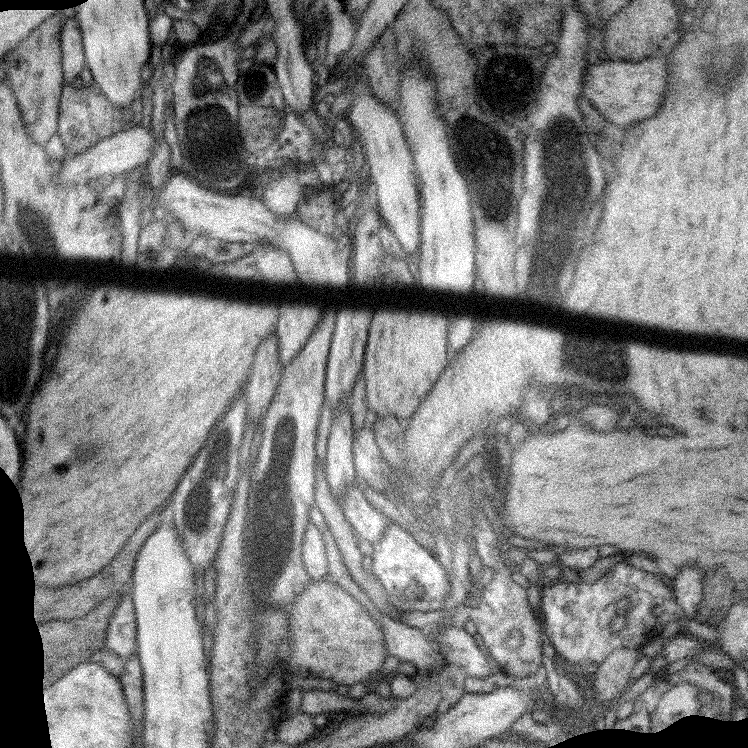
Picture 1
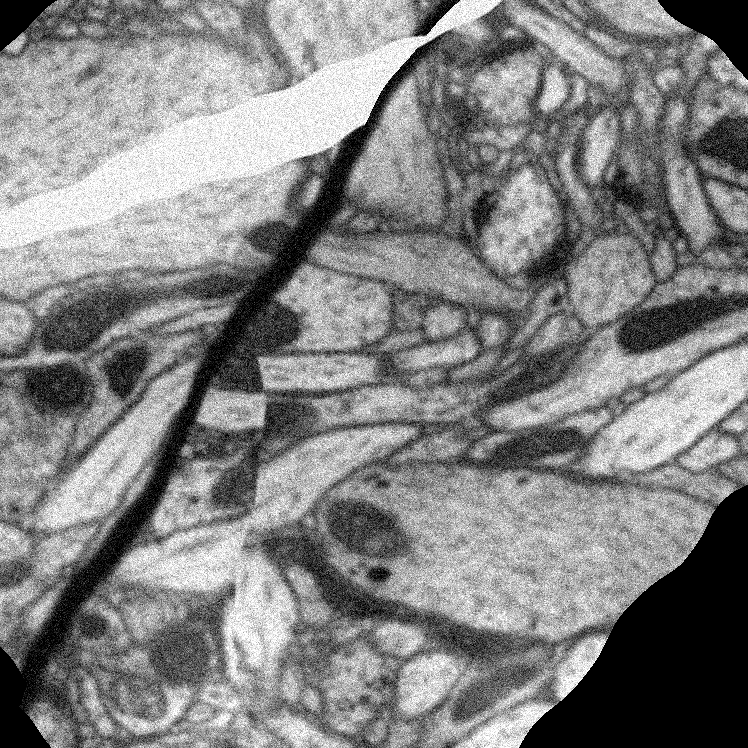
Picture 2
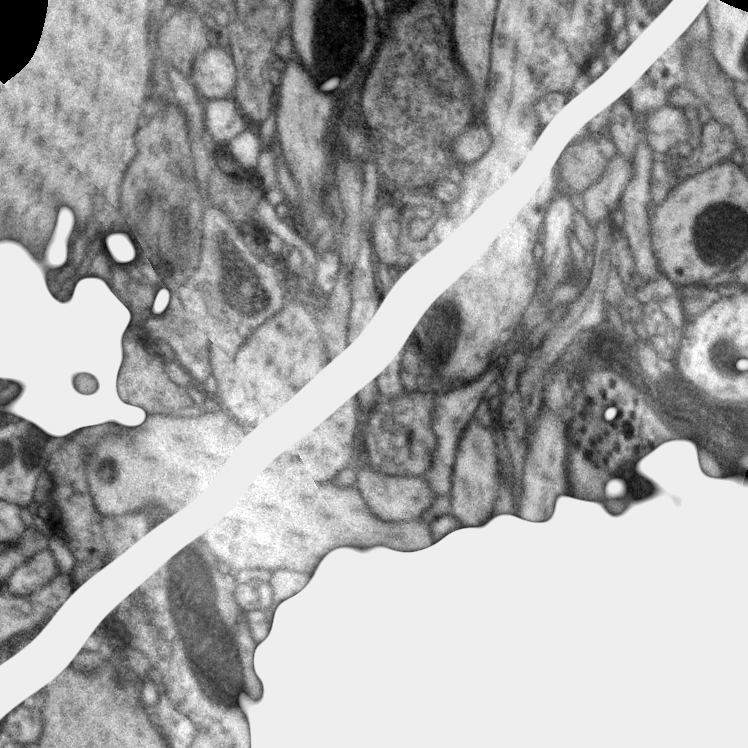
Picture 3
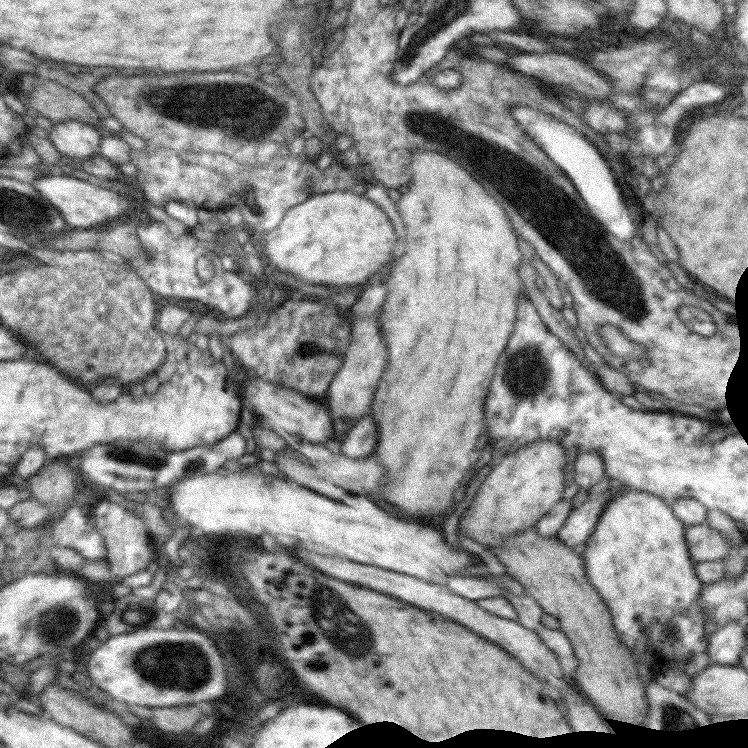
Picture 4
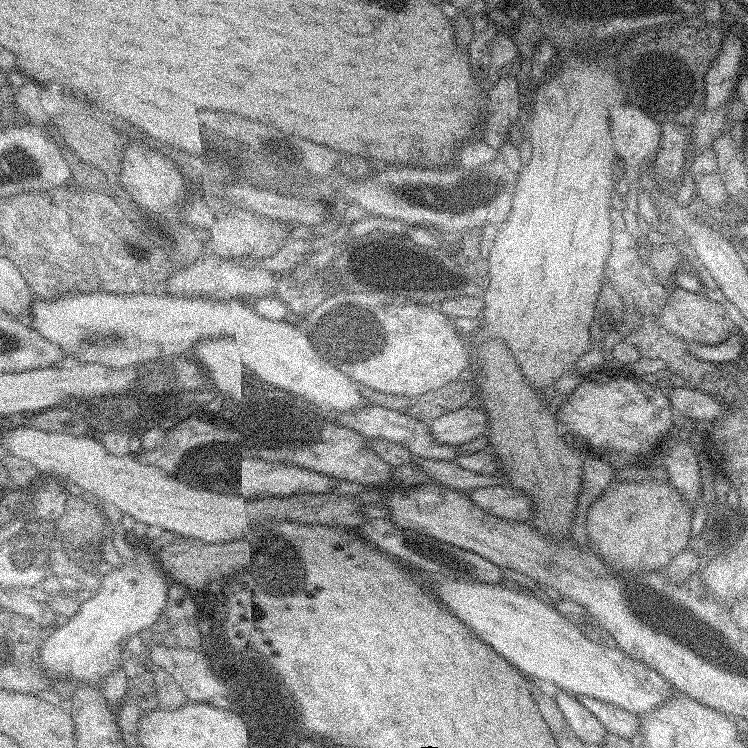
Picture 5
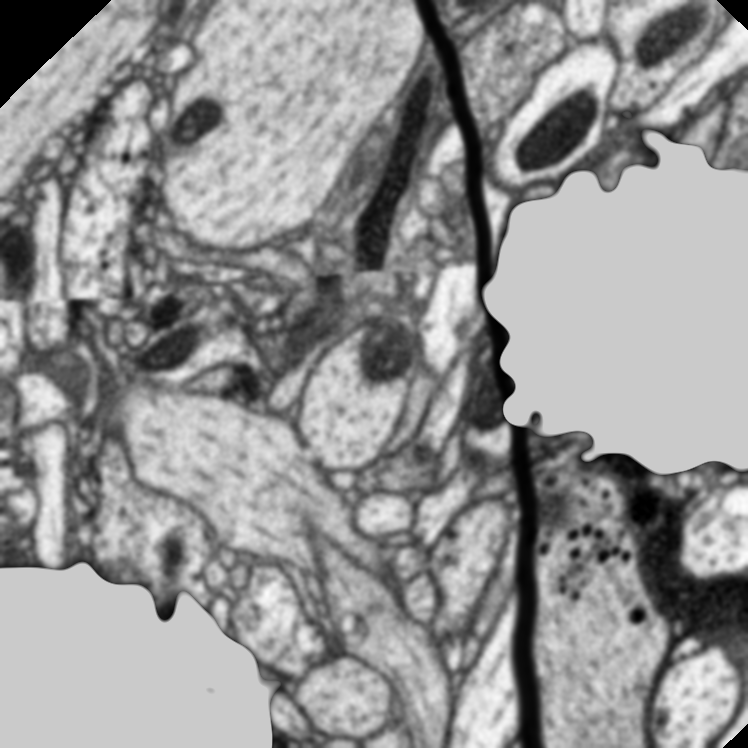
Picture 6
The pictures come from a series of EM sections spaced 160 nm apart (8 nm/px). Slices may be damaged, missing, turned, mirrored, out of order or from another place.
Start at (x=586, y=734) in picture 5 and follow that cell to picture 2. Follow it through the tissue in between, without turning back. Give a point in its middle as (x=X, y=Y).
(x=717, y=447)

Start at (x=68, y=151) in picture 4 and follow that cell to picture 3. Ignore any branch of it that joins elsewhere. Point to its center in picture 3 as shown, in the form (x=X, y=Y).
(x=214, y=73)

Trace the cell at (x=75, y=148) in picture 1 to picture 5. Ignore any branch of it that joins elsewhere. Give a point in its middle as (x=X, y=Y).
(x=6, y=647)

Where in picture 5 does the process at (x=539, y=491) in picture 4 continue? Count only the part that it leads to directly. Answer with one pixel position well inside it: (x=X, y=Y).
(x=633, y=526)

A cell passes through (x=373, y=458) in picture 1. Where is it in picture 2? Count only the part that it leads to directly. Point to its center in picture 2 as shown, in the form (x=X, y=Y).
(x=444, y=321)

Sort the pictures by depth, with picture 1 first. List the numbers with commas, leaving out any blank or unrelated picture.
1, 2, 5, 6, 3, 4

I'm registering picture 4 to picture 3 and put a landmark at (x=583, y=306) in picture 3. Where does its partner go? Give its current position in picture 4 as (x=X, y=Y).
(x=180, y=510)

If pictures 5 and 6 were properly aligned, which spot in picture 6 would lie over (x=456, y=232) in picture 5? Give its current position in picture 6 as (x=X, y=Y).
(x=236, y=351)

